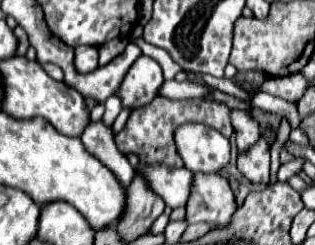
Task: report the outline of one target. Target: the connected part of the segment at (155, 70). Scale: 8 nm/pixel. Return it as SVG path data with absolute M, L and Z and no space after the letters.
M140 56L140 60L136 60L136 64L132 64L132 68L128 70L118 96L122 98L122 106L126 108L140 108L146 106L148 102L152 102L158 94L158 86L164 82L162 78L162 70L160 64L156 60L152 60L150 56Z

